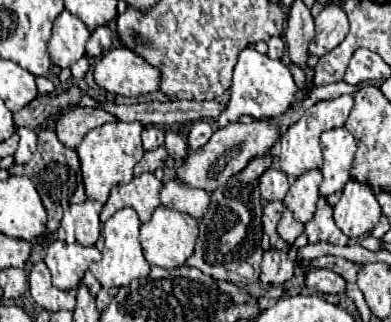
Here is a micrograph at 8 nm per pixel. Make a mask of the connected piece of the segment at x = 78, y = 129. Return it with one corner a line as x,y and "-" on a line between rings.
71,107
57,121
57,137
65,147
77,149
81,139
95,127
119,121
115,115
93,107

